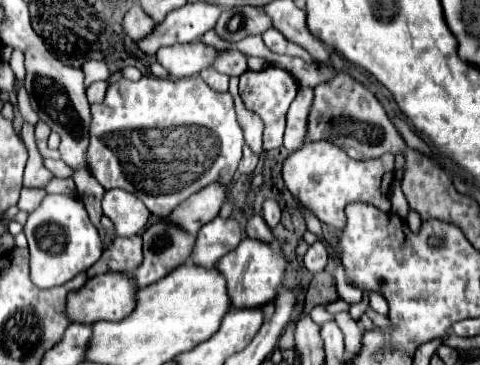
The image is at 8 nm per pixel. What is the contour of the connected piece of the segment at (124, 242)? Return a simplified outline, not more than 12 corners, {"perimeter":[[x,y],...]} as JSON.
{"perimeter":[[114,237],[88,277],[132,275],[143,261],[143,240]]}

